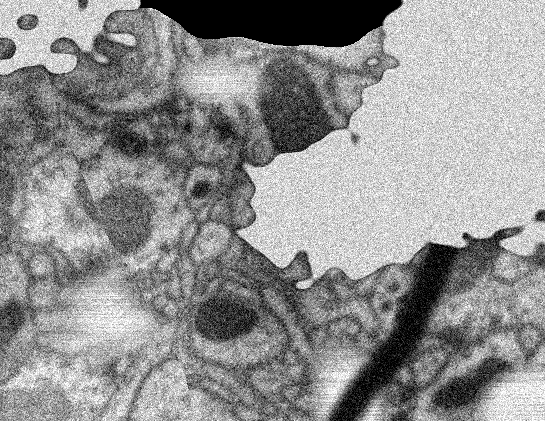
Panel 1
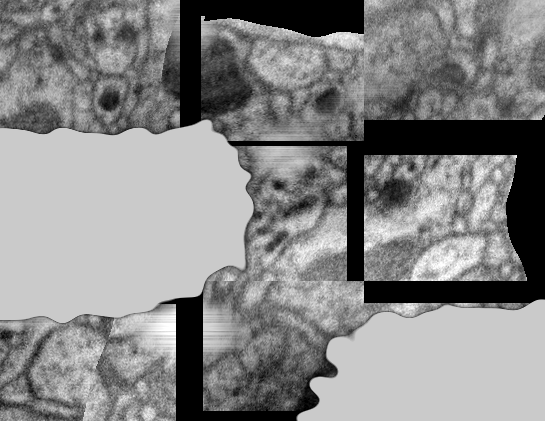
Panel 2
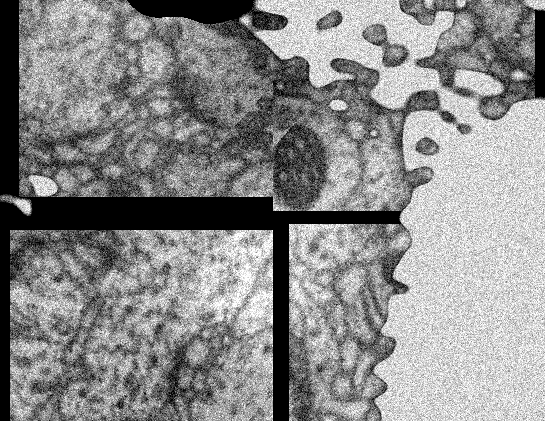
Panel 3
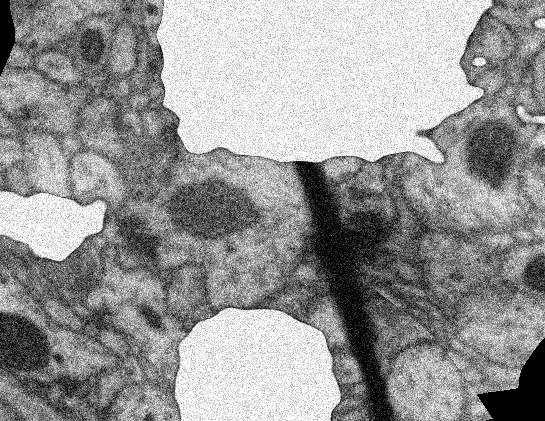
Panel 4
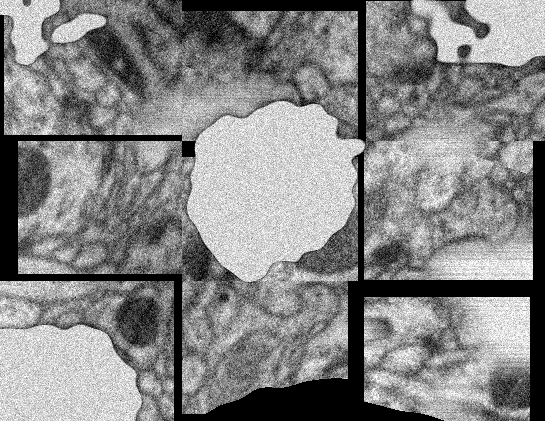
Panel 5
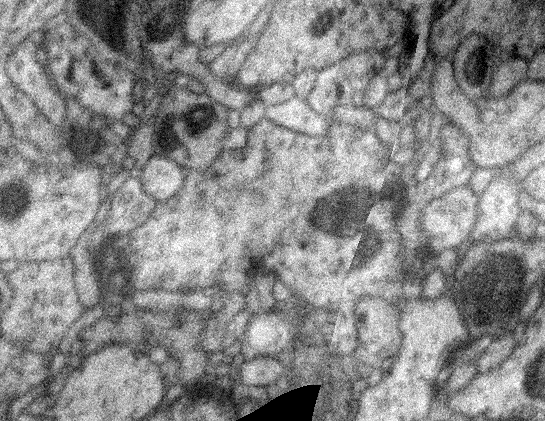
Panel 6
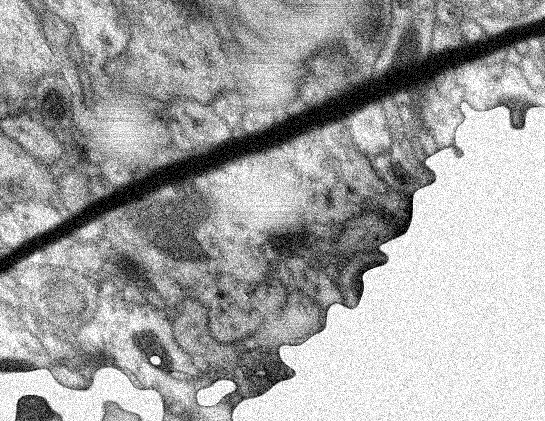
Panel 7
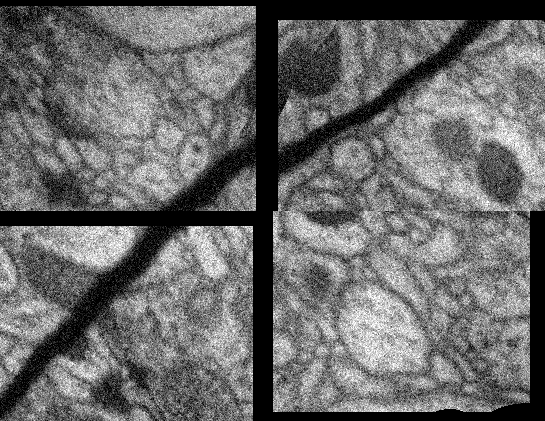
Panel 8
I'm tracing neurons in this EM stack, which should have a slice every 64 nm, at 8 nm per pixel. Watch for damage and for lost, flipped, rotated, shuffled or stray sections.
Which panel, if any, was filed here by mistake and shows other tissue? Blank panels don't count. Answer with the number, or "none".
3

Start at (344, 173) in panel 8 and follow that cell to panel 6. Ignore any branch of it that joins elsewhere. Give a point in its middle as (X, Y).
(163, 179)

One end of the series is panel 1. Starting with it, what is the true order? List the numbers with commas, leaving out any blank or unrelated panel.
1, 2, 8, 5, 7, 4, 6

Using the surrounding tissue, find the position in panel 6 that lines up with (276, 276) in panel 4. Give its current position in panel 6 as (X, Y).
(298, 288)

